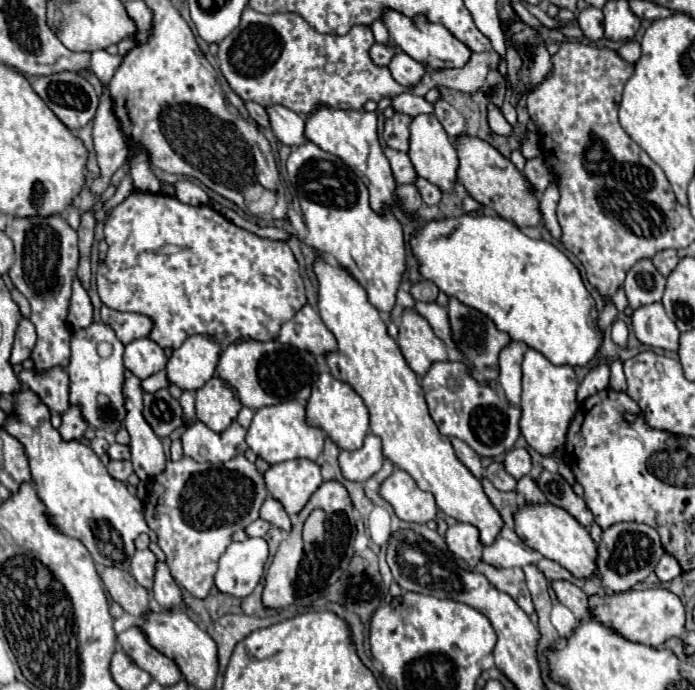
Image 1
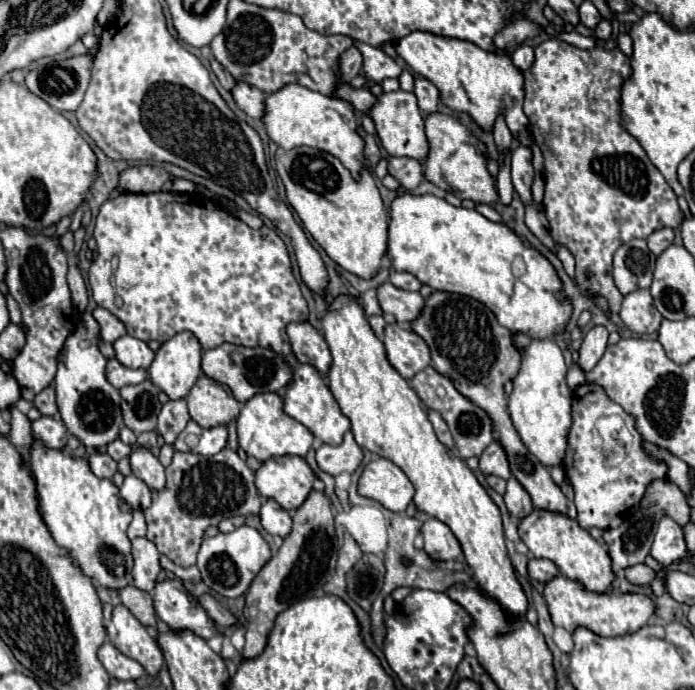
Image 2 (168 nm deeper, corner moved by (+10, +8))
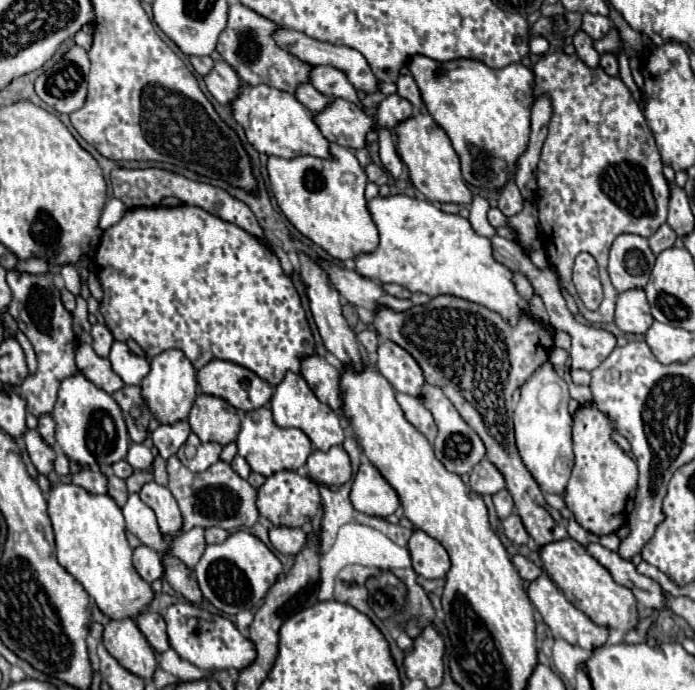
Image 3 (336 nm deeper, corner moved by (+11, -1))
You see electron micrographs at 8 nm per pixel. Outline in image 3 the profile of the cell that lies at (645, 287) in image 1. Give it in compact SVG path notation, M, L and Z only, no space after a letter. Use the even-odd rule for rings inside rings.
M621 234L609 254L609 276L617 292L645 288L655 264L655 254L651 252L647 238Z

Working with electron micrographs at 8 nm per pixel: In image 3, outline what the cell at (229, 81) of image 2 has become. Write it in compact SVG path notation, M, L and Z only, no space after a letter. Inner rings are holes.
M193 56L193 58L191 58L191 64L193 64L193 68L195 68L201 76L207 76L207 74L213 70L213 66L215 66L215 62L213 62L209 56L201 56L201 58Z

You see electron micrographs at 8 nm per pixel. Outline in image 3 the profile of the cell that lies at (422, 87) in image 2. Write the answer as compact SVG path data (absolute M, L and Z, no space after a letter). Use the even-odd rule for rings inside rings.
M399 76L397 80L397 94L405 100L409 100L417 110L423 110L423 100L421 100L421 92L413 80L413 76Z

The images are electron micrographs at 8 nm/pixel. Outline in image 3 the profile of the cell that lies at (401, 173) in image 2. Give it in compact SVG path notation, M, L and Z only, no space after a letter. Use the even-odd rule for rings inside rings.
M369 164L367 168L365 168L365 172L367 172L367 178L371 180L371 182L375 182L375 184L387 184L387 172L381 168L381 166L377 166L377 164Z

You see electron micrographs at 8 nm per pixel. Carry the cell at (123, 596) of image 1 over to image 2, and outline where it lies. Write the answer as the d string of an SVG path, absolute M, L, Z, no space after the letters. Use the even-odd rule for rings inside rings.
M124 587L116 591L122 605L146 627L156 627L156 613L154 613L154 599L146 591L138 591L136 587Z

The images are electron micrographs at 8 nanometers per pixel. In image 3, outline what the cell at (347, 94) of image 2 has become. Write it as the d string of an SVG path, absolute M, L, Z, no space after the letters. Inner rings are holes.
M301 84L301 88L297 88L295 96L297 96L297 100L301 100L301 104L305 104L313 112L323 112L333 102L331 96L321 94L313 84Z

